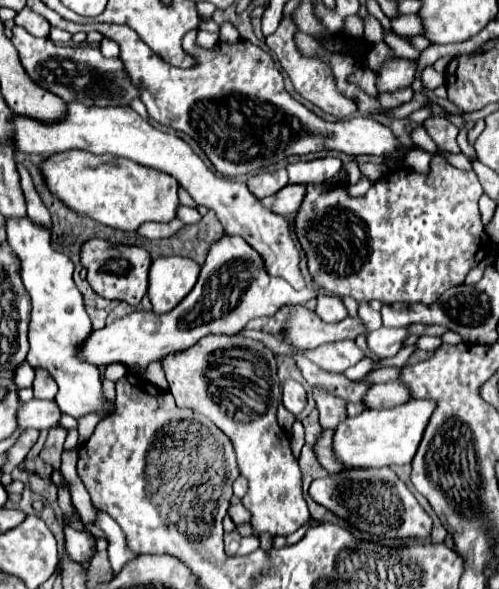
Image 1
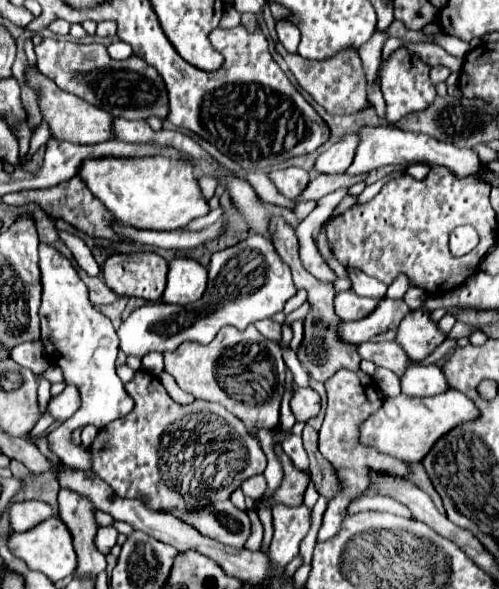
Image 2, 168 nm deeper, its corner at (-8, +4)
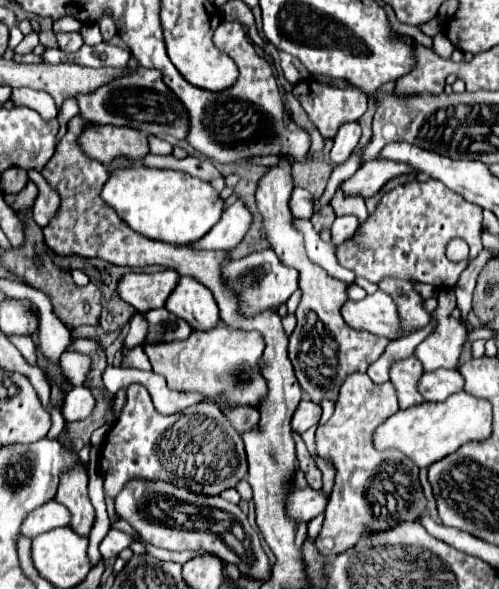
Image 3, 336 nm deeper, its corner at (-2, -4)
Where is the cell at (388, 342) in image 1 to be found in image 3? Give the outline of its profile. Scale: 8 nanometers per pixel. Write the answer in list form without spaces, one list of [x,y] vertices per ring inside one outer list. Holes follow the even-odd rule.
[[[453,289],[439,291],[439,307],[433,311],[433,319],[439,321],[439,327],[415,349],[415,357],[423,363],[425,371],[435,369],[457,369],[463,345],[469,335],[467,323],[459,317],[451,317],[457,307],[457,299]]]

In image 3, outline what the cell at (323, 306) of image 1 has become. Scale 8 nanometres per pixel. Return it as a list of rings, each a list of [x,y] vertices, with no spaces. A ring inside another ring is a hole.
[[[383,291],[367,295],[363,301],[347,301],[341,309],[341,315],[353,329],[365,329],[387,339],[401,337],[397,305],[393,303],[391,295]]]

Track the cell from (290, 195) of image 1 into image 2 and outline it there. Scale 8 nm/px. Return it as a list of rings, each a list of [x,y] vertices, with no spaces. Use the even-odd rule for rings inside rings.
[[[345,173],[341,175],[315,175],[311,177],[309,185],[295,197],[295,203],[301,203],[301,201],[317,201],[321,199],[323,195],[331,193],[331,191],[337,191],[341,187],[351,187],[355,185],[357,181],[365,181],[367,175],[359,175],[359,177],[349,177]]]

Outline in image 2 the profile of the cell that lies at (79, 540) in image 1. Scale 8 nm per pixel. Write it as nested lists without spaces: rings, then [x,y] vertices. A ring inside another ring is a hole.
[[[99,527],[97,535],[95,535],[95,547],[107,555],[111,551],[111,547],[117,543],[117,531],[113,527]]]

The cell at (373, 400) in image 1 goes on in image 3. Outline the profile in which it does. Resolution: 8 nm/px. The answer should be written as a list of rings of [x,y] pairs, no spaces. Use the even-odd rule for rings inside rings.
[[[437,369],[425,373],[419,383],[419,391],[427,401],[445,401],[449,395],[463,391],[465,379],[457,369]]]

